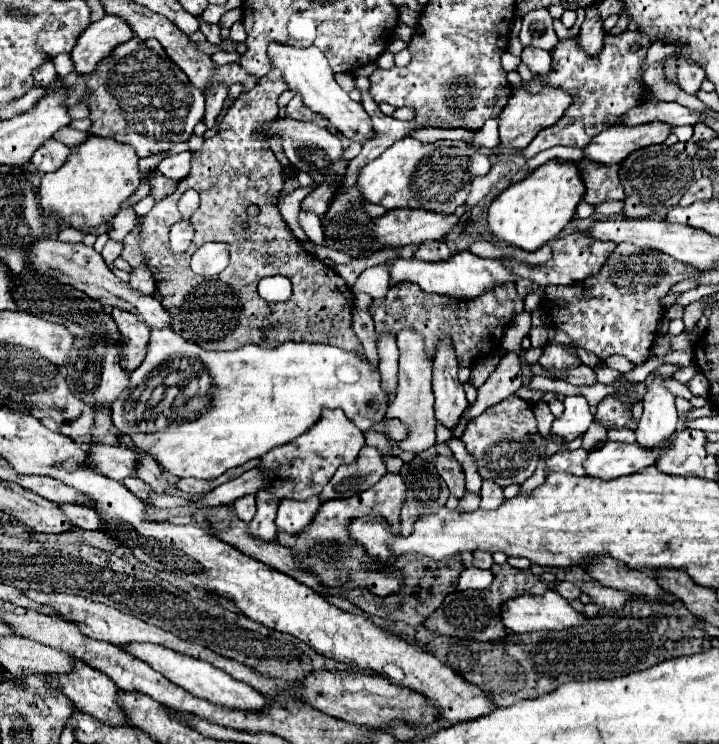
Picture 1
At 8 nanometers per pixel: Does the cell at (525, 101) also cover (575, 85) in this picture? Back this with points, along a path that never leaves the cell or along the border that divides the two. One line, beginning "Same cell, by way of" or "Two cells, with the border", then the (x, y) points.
Two cells, with the border (520, 152), (533, 141), (533, 138), (541, 130), (557, 124), (574, 100), (573, 96), (564, 88), (544, 85), (540, 92), (534, 93), (522, 87)

